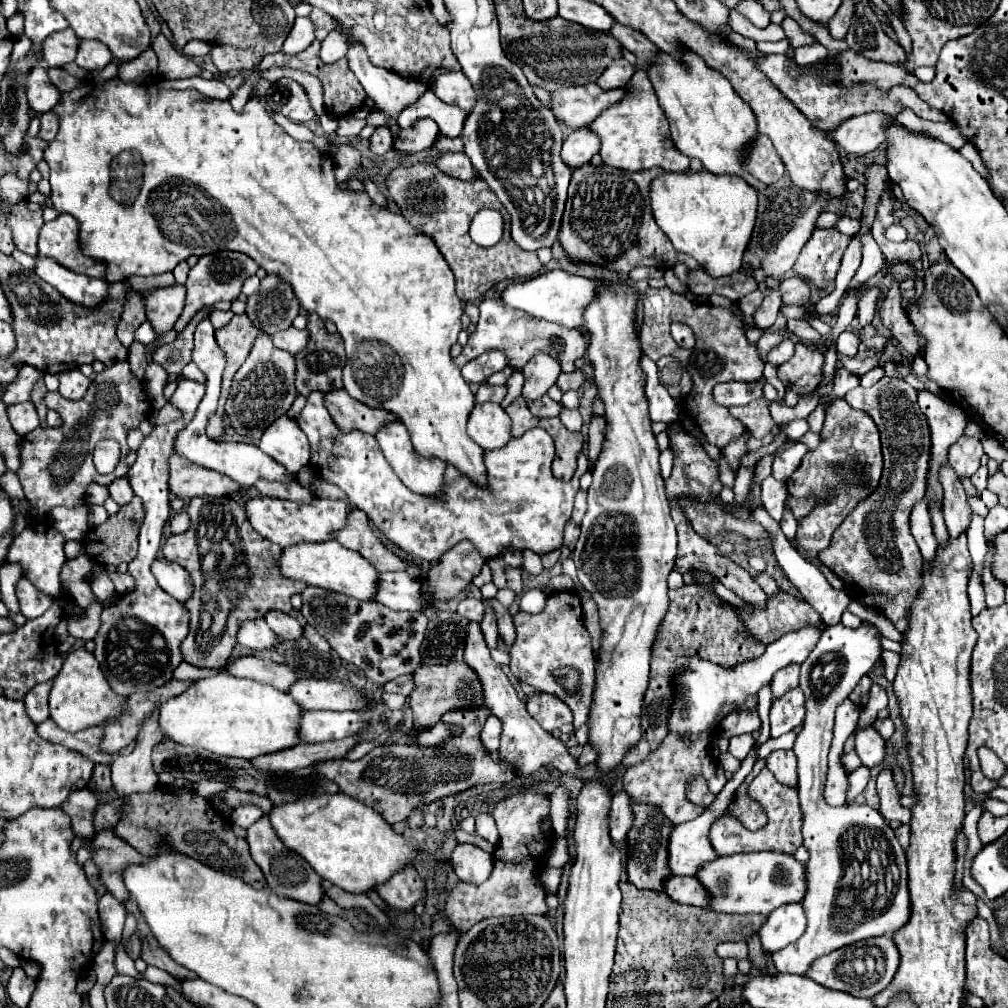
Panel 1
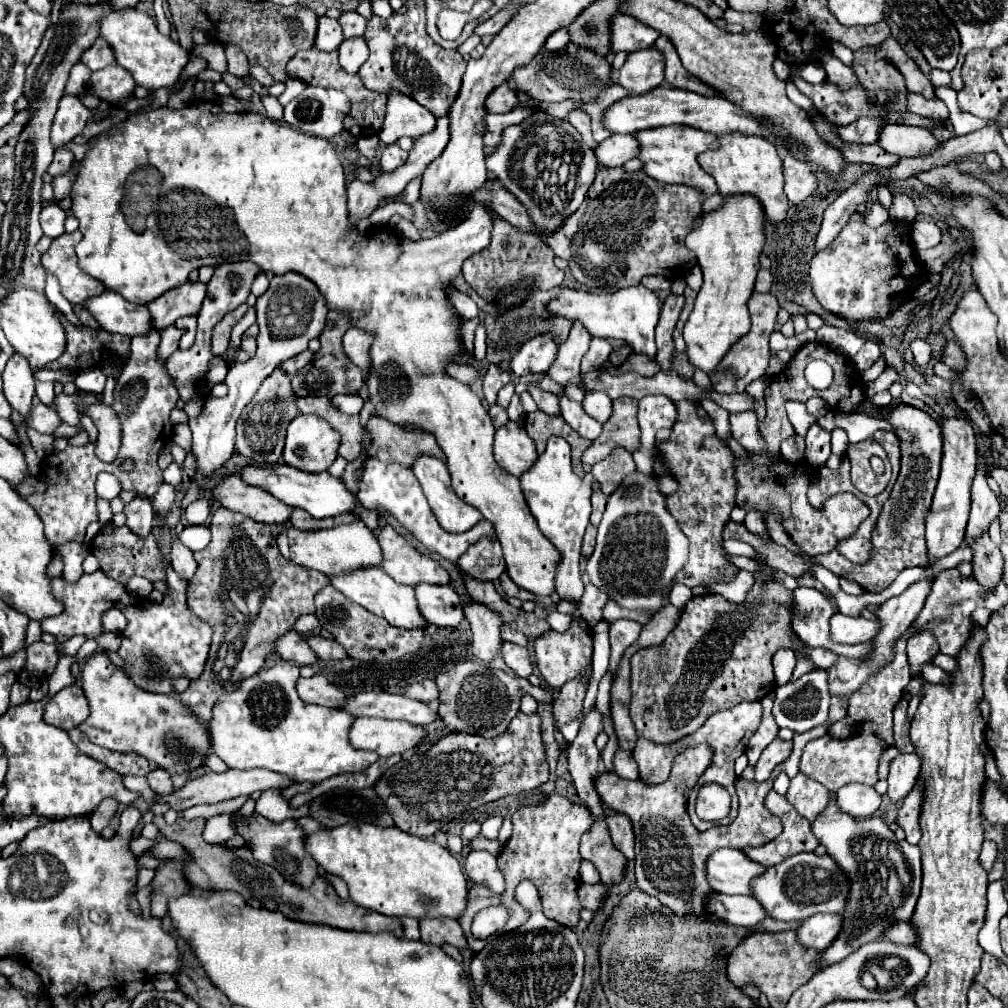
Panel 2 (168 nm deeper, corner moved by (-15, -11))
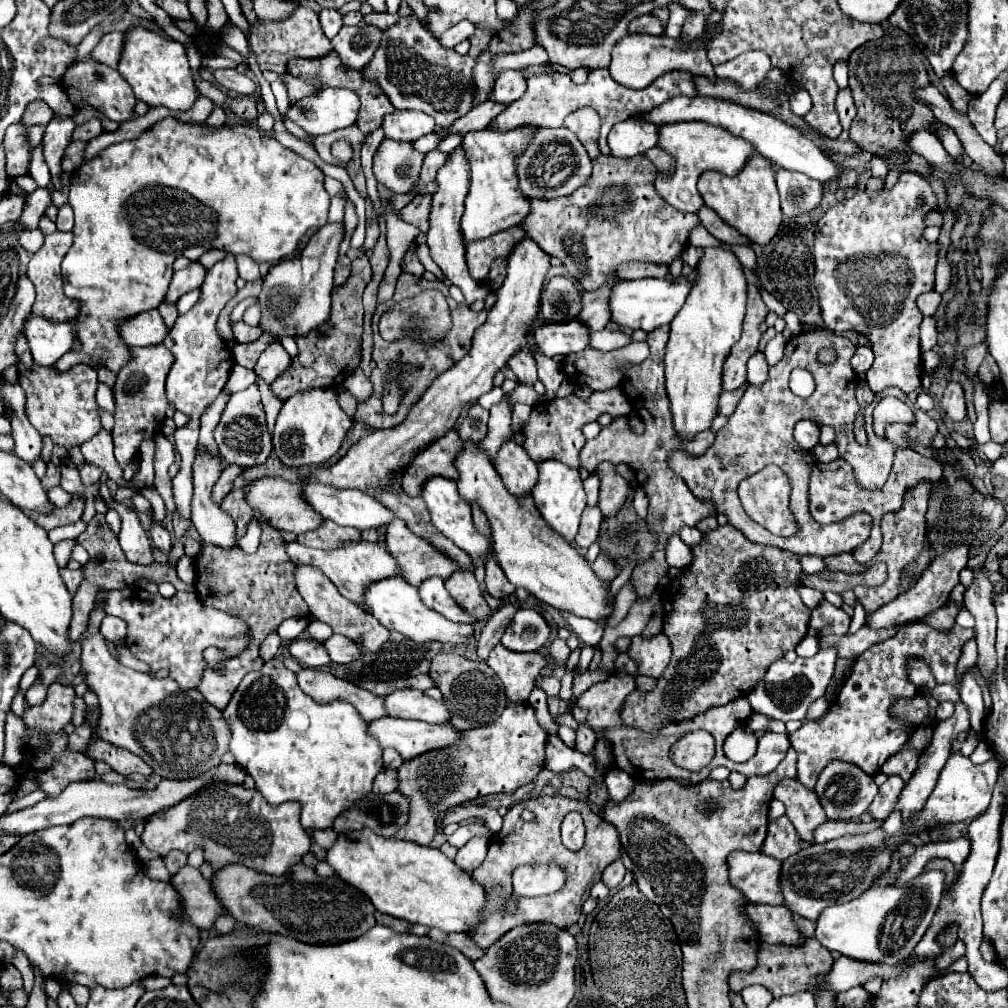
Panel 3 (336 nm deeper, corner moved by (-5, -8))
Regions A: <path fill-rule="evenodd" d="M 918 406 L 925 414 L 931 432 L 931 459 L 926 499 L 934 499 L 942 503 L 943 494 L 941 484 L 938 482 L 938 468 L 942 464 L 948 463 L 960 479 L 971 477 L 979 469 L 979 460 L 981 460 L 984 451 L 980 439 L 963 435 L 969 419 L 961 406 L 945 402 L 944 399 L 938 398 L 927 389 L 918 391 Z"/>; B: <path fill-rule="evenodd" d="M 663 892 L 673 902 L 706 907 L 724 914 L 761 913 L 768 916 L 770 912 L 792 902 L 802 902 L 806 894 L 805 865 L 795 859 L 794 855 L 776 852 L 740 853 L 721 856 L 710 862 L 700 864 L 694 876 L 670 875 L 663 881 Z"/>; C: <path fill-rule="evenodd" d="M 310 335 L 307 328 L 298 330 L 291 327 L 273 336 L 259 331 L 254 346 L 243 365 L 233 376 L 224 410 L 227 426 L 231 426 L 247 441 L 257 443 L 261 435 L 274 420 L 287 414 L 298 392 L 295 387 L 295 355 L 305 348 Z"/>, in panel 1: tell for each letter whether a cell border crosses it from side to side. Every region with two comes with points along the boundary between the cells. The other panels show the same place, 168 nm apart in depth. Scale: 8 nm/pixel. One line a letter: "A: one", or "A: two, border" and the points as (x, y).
A: two, border (962, 435), (948, 448), (948, 462)
B: two, border (693, 877), (706, 891), (707, 907)
C: two, border (272, 336), (271, 341), (276, 347), (290, 351), (293, 354)

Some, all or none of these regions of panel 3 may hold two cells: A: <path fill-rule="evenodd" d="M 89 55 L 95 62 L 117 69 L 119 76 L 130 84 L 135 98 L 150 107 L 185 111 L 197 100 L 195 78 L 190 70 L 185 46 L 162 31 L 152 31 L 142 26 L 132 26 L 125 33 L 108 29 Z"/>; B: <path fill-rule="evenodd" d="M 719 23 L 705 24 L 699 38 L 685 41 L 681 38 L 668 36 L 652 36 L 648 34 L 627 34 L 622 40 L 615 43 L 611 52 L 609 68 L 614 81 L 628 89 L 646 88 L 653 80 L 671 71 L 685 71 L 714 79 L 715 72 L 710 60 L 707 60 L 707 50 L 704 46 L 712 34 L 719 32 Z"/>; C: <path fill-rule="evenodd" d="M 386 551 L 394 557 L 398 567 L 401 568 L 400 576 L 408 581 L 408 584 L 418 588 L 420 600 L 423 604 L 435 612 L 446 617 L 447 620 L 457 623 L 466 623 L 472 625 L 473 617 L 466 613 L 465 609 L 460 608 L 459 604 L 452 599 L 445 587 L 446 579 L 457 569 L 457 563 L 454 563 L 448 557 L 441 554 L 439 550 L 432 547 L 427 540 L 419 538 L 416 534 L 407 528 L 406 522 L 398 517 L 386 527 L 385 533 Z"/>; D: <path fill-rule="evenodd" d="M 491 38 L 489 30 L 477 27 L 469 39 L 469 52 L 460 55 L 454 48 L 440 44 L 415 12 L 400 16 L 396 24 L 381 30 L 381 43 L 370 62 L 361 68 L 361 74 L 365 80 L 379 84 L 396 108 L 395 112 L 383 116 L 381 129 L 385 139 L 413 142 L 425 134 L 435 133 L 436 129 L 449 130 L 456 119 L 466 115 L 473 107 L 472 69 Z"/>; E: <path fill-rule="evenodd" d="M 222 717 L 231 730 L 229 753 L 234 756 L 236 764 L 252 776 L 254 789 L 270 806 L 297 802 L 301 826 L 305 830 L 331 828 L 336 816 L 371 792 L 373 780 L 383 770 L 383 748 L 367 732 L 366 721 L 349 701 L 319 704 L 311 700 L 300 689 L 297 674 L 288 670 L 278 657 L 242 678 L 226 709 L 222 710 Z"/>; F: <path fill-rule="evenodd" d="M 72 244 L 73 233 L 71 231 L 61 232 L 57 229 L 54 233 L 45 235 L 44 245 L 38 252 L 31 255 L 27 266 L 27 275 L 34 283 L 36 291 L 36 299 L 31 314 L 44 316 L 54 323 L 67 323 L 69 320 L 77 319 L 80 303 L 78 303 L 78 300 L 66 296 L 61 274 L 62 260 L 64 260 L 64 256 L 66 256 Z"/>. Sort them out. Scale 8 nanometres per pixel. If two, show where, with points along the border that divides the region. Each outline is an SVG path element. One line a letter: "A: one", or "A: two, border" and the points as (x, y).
A: two, border (125, 33), (122, 39), (117, 68)
B: one
C: two, border (444, 581), (439, 576), (430, 576), (417, 587)
D: two, border (396, 110), (412, 108), (422, 111), (432, 118), (437, 128)
E: one
F: one

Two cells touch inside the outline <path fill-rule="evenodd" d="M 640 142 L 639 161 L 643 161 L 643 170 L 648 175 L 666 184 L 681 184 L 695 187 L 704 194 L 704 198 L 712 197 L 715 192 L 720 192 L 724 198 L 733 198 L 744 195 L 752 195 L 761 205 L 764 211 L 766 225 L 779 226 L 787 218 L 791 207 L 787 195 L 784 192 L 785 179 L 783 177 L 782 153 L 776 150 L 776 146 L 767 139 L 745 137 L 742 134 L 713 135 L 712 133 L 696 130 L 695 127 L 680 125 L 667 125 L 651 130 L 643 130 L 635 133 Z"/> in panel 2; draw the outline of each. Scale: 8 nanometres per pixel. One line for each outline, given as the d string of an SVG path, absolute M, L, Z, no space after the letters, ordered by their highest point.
M667 125L667 127L656 127L651 130L643 130L635 133L640 142L639 161L643 161L643 170L648 175L666 184L681 184L695 187L704 194L704 198L712 197L717 192L715 179L698 164L699 155L705 151L718 149L719 139L717 135L696 130L695 127L680 125Z
M742 134L719 135L718 149L699 155L698 164L715 179L717 192L724 198L752 195L764 211L766 225L779 226L791 207L784 192L782 153L767 139L745 137Z

